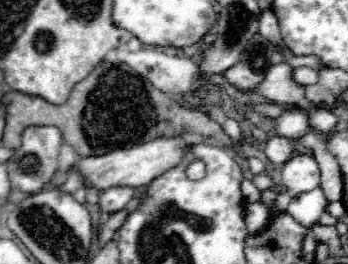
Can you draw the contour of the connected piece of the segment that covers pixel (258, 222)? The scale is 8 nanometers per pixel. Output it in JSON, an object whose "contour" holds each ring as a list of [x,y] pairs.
{"contour":[[[248,203],[246,205],[246,227],[248,233],[260,233],[268,225],[270,219],[270,209],[264,203]]]}

